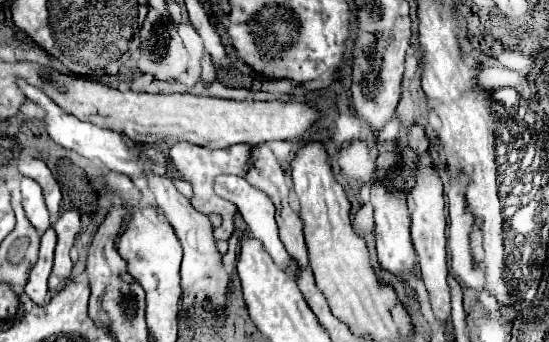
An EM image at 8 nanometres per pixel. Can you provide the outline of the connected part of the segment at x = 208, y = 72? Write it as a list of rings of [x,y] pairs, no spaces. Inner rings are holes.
[[[205,52],[203,54],[203,58],[201,58],[201,82],[205,84],[205,86],[209,86],[211,82],[215,82],[215,66],[213,66],[213,62],[211,62],[211,56]]]

